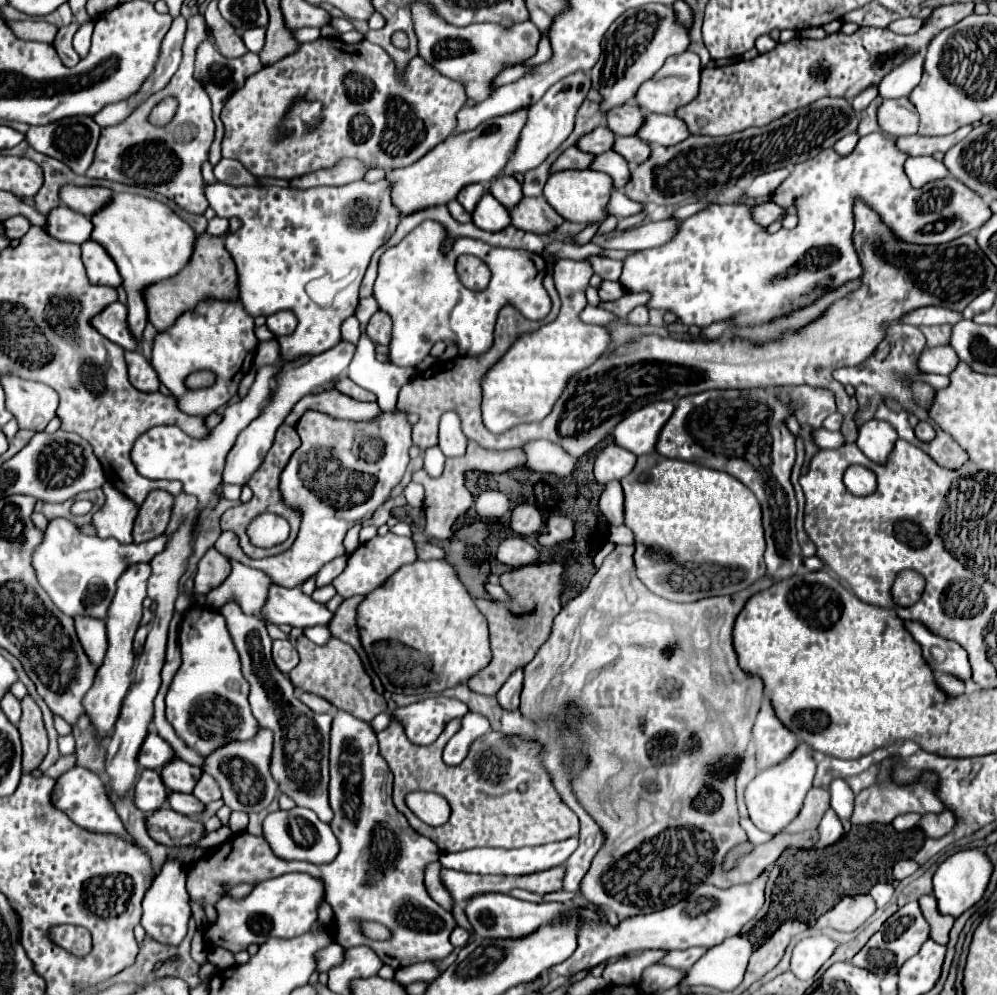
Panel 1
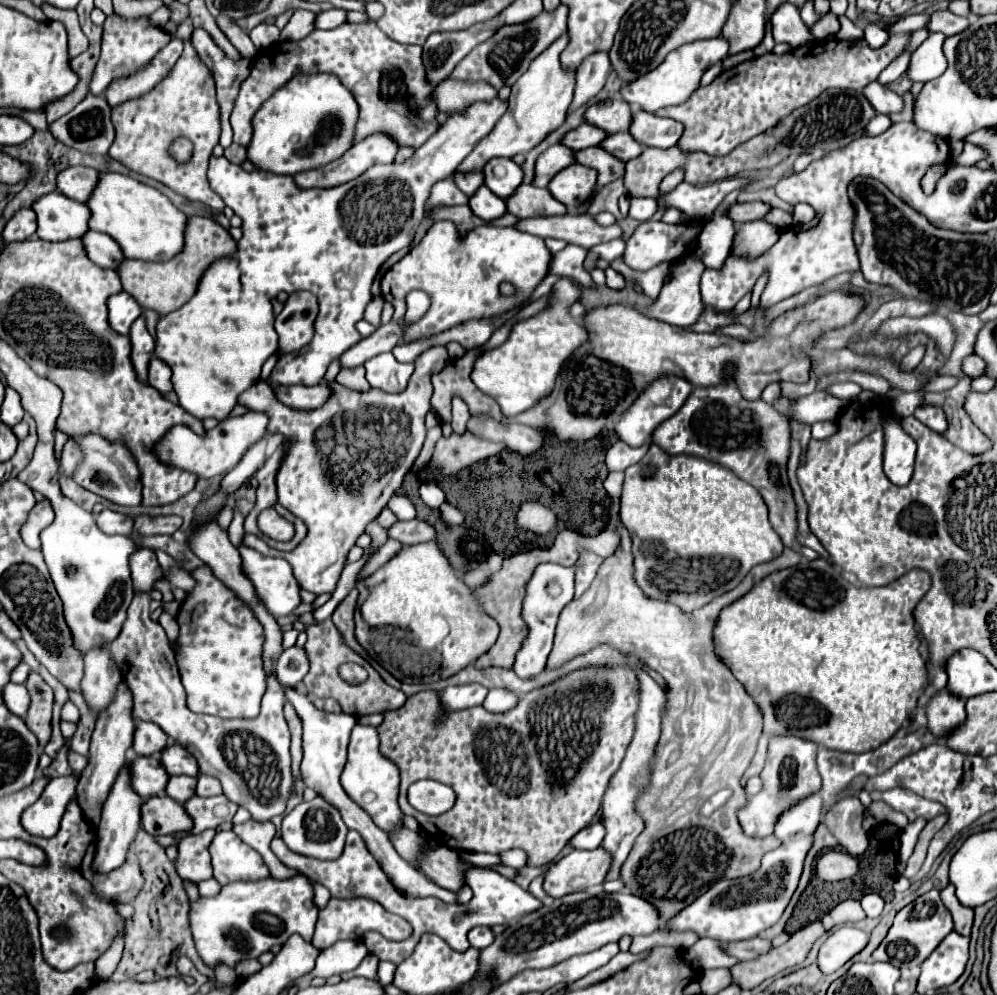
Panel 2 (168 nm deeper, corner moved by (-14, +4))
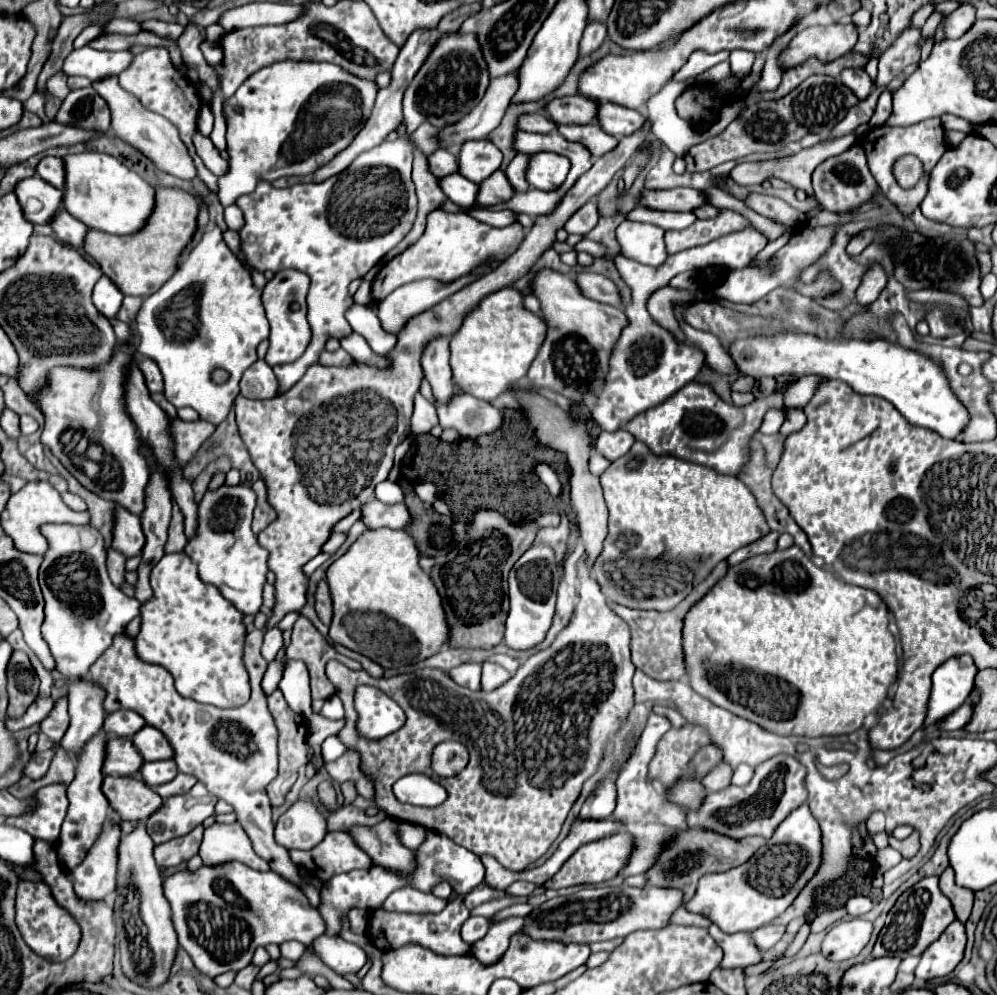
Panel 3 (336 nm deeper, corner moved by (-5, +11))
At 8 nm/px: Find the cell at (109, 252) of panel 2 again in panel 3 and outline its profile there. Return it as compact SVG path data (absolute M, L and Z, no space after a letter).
M61 210L53 220L51 226L57 234L57 238L73 248L83 248L83 238L87 238L87 226L83 226L83 222L79 222L77 218L73 218L67 210Z

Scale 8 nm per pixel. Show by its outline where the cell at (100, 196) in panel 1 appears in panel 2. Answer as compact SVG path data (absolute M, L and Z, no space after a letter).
M68 167L64 171L58 173L56 177L56 185L58 191L74 201L86 203L88 201L88 193L92 193L92 189L96 187L96 179L98 179L98 171L92 167Z

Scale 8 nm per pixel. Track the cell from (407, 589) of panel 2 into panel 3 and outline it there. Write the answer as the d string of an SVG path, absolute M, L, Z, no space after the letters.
M367 530L359 540L347 550L345 556L335 560L327 570L327 584L333 598L333 622L329 628L329 638L337 644L355 650L383 668L399 668L401 664L417 664L435 656L447 642L447 618L443 614L443 602L431 576L419 566L419 550L415 540L405 530Z

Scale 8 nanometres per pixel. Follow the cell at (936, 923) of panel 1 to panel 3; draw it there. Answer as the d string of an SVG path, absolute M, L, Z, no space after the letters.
M947 868L941 878L939 878L939 888L941 892L951 900L953 904L953 910L955 910L955 916L959 922L967 922L969 914L971 914L971 906L973 906L973 890L965 890L961 886L955 884L953 880L953 870Z

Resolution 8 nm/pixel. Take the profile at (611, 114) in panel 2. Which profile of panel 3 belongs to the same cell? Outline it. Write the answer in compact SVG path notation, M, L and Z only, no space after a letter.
M583 94L575 96L565 96L565 98L555 98L547 106L553 122L557 124L589 124L595 120L595 108L599 110L599 102L591 100Z

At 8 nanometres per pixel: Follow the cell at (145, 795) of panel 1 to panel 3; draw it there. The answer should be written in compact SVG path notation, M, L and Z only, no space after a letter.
M111 738L107 744L107 756L103 764L103 774L111 776L137 776L145 760L139 758L133 742L129 738Z

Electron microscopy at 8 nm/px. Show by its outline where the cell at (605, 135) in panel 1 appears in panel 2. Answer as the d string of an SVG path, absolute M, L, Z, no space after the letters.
M582 123L580 127L568 131L560 139L560 143L568 145L574 151L580 151L580 149L586 149L586 147L592 147L592 145L600 145L600 141L604 137L606 137L606 133L602 129L596 129L594 125L588 125L588 123Z

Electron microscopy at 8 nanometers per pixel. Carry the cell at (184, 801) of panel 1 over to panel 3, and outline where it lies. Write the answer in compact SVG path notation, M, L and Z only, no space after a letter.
M161 760L161 762L145 762L141 768L141 776L147 786L155 788L161 784L171 782L171 778L177 776L175 760Z

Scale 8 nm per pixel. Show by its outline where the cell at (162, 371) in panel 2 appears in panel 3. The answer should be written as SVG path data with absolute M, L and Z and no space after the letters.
M143 358L141 364L139 364L139 368L141 368L143 376L145 376L145 384L147 384L149 392L151 392L151 394L163 392L163 378L161 378L161 372L159 372L159 368L155 366L155 362L151 362L149 358Z

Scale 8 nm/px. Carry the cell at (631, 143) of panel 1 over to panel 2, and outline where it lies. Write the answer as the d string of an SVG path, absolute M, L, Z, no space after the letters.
M614 133L608 135L600 147L604 151L608 151L610 155L614 155L616 159L620 159L622 163L628 163L630 159L638 157L642 153L642 145L636 145L636 141L632 141L632 137L628 137L628 133Z

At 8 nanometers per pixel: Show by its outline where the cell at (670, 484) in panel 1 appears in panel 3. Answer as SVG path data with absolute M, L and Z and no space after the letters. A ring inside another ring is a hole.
M635 442L633 448L611 466L601 476L603 494L609 506L609 536L605 540L603 554L595 562L595 578L601 584L603 594L609 600L623 604L627 608L643 610L671 610L687 594L703 582L711 570L735 550L749 546L751 542L769 534L765 514L759 508L755 496L743 482L729 474L719 474L695 462L687 462L675 456L655 456L643 442ZM657 532L663 552L657 556Z

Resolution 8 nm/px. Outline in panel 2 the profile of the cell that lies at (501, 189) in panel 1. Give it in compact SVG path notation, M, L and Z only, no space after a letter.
M506 157L490 159L484 169L484 185L498 197L506 199L522 183L522 169Z

